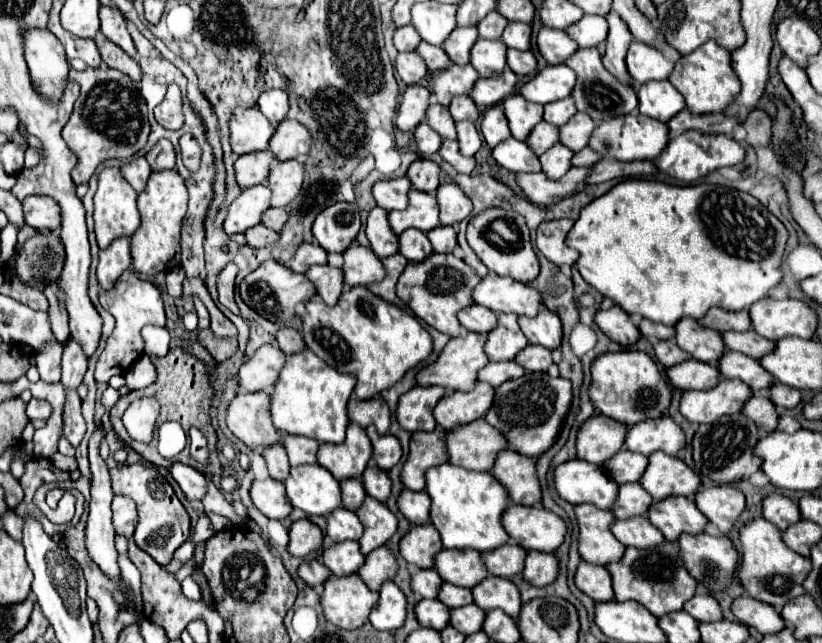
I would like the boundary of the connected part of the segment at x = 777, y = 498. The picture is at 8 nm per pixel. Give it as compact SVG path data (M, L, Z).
M768 495L764 499L764 517L780 531L786 531L790 525L800 521L800 509L792 499L784 495Z

